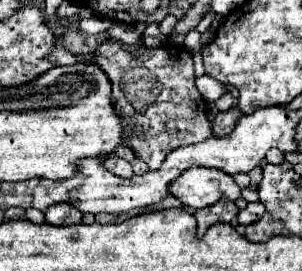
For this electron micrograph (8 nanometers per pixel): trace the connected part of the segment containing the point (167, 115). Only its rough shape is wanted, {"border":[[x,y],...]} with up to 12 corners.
{"border":[[99,43],[123,143],[151,171],[211,137],[191,53]]}

